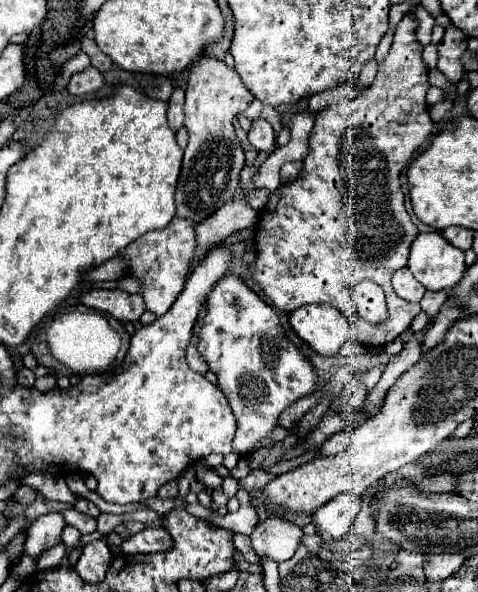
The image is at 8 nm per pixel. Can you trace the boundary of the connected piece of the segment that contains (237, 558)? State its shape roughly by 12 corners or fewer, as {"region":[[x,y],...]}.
{"region":[[240,551],[234,553],[232,569],[263,574],[260,566],[247,562]]}

